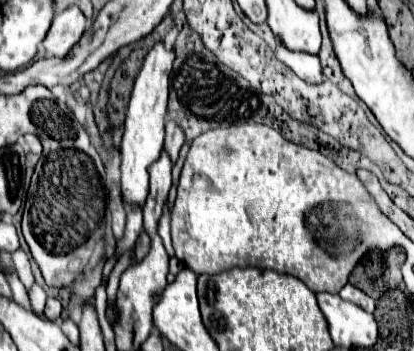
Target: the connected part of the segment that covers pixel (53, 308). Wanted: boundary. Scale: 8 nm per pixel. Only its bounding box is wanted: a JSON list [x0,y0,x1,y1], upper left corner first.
[45,297,63,321]

